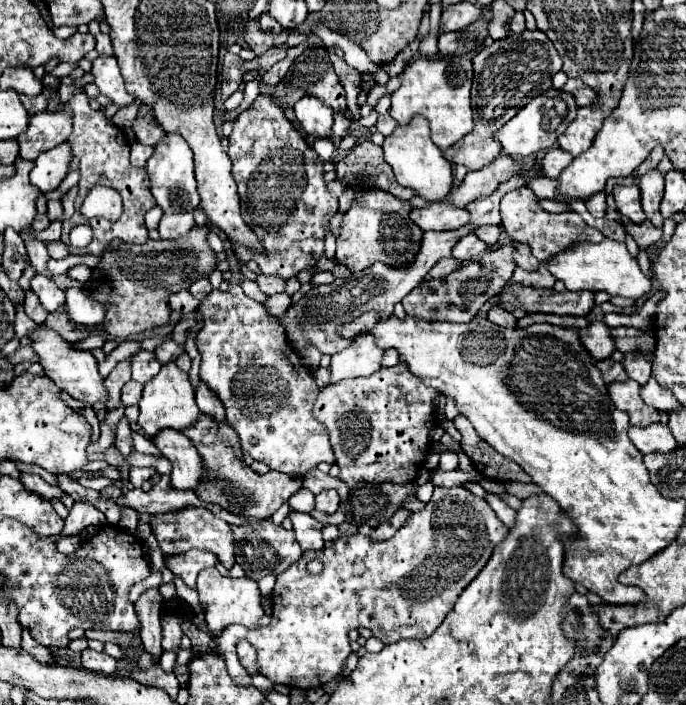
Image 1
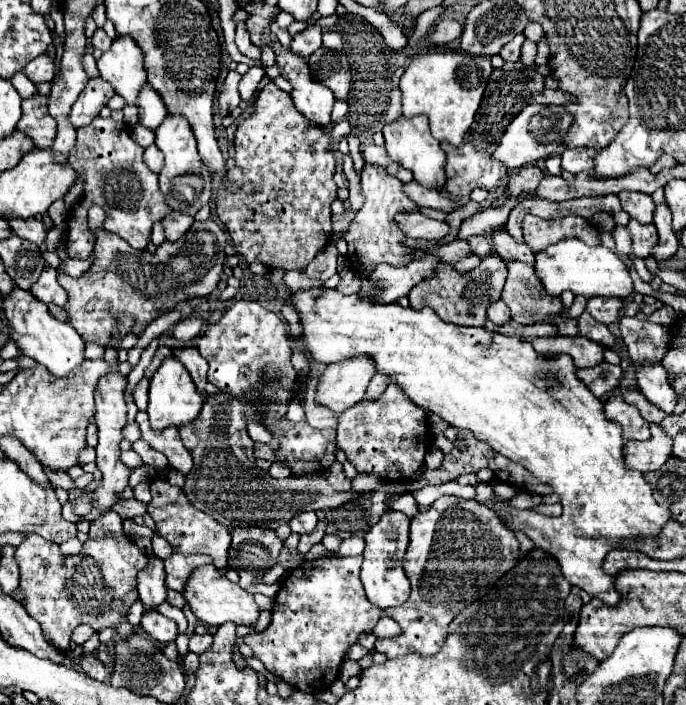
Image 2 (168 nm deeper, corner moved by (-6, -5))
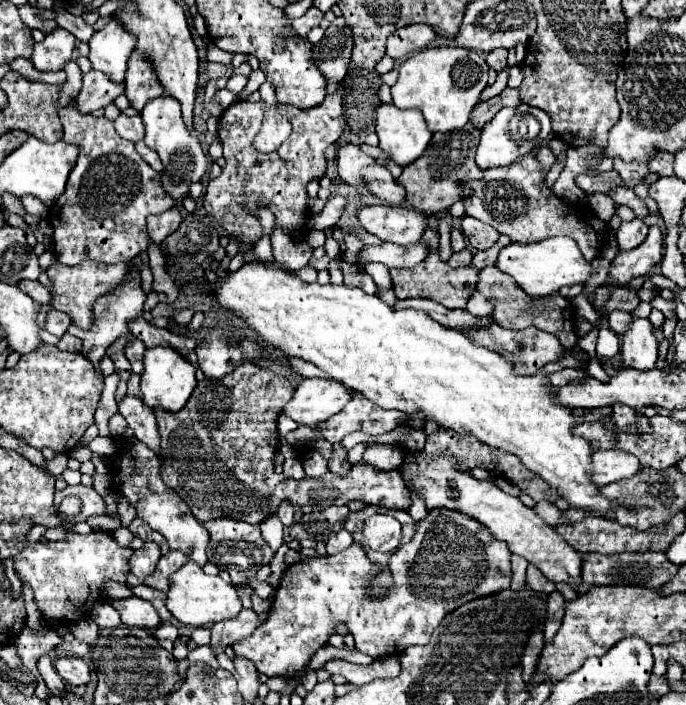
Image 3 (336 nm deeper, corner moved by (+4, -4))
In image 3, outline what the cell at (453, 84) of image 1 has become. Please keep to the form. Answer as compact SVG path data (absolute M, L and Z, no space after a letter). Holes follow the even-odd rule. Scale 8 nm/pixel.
M426 47L402 61L398 73L398 81L392 85L394 105L398 109L422 111L432 133L462 129L488 81L488 65L484 57L474 49L462 47Z

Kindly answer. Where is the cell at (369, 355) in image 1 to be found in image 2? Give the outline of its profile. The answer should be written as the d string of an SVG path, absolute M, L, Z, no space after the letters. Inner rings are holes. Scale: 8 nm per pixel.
M348 358L334 366L328 366L318 376L316 404L334 412L344 412L364 398L366 386L374 376L374 364L370 358Z

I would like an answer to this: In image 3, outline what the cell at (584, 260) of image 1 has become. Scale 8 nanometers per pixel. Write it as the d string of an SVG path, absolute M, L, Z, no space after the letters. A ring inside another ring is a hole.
M550 237L550 239L538 241L538 243L530 243L530 245L510 243L508 247L504 247L500 251L496 267L502 269L504 273L512 275L514 281L528 295L534 295L534 297L548 297L564 285L576 285L576 283L586 285L594 275L592 263L584 259L576 241L570 237Z

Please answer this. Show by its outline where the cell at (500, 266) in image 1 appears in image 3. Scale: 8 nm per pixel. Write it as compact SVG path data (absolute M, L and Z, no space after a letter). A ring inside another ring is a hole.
M428 227L426 235L422 235L422 239L432 250L430 257L426 261L422 261L422 265L416 265L412 269L390 269L392 281L394 281L394 293L396 293L398 299L426 297L426 299L434 299L434 301L442 303L448 309L466 309L468 297L472 297L472 293L476 291L478 269L474 269L474 265L460 267L460 269L448 267L448 263L444 263L438 253L439 238L438 233Z

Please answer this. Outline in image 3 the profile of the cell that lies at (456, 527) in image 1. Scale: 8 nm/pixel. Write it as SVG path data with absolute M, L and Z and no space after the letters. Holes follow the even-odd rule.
M428 509L428 515L416 523L416 533L412 541L402 545L390 557L394 589L384 597L384 601L366 599L365 589L368 579L372 579L378 569L369 561L362 547L352 543L336 557L310 557L290 565L284 571L280 585L276 587L268 619L250 637L236 641L232 649L238 657L250 659L256 665L256 669L266 677L276 675L284 679L288 677L294 679L306 673L312 655L328 643L330 635L336 631L336 625L344 623L350 635L354 637L358 651L370 655L372 659L380 659L386 655L400 655L410 645L426 645L430 641L432 631L440 625L444 615L448 615L456 607L482 595L498 593L498 589L508 589L512 581L510 555L512 553L508 545L504 541L498 541L474 517L468 517L456 509Z

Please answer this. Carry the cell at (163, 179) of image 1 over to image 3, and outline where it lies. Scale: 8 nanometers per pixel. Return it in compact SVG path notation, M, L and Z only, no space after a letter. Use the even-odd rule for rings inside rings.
M162 95L158 99L148 101L148 105L142 109L140 115L142 115L144 127L146 127L144 143L150 149L154 149L164 163L164 169L160 173L162 187L176 203L182 203L184 197L188 197L190 185L200 183L208 171L208 161L206 161L206 155L200 147L200 141L194 133L190 133L186 129L184 121L180 117L180 105L178 105L178 101L174 101L174 97Z

